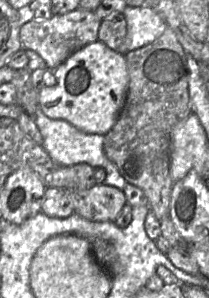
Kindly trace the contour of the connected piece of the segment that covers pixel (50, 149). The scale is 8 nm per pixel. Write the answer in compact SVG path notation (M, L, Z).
M40 108L36 112L35 121L42 135L41 145L53 161L63 166L87 163L94 168L103 167L106 171L106 177L103 183L121 190L128 183L105 154L104 135L84 133L66 120L47 117Z

